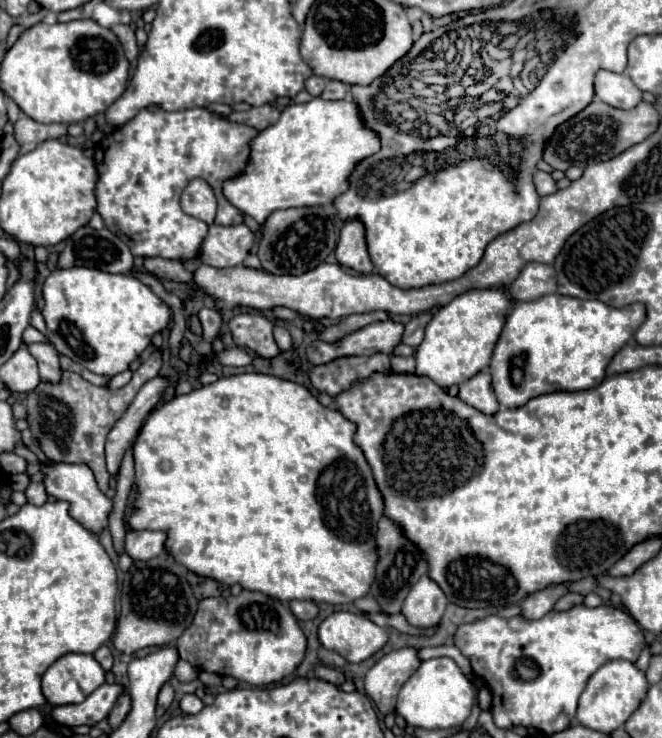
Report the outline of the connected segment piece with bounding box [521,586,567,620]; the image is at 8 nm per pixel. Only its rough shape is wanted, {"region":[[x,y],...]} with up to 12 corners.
{"region":[[549,586],[521,602],[521,616],[537,620],[567,594],[567,586]]}

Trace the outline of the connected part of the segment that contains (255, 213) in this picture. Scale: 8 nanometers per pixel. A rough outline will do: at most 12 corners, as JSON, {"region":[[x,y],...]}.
{"region":[[355,100],[291,104],[223,194],[263,224],[379,150]]}

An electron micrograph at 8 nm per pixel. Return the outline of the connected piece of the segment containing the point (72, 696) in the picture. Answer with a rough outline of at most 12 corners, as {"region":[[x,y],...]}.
{"region":[[65,654],[43,674],[51,706],[83,702],[105,682],[91,654]]}

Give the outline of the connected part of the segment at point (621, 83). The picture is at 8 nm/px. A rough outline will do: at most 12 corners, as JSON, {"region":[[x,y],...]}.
{"region":[[599,70],[595,96],[631,110],[643,92],[627,74]]}

